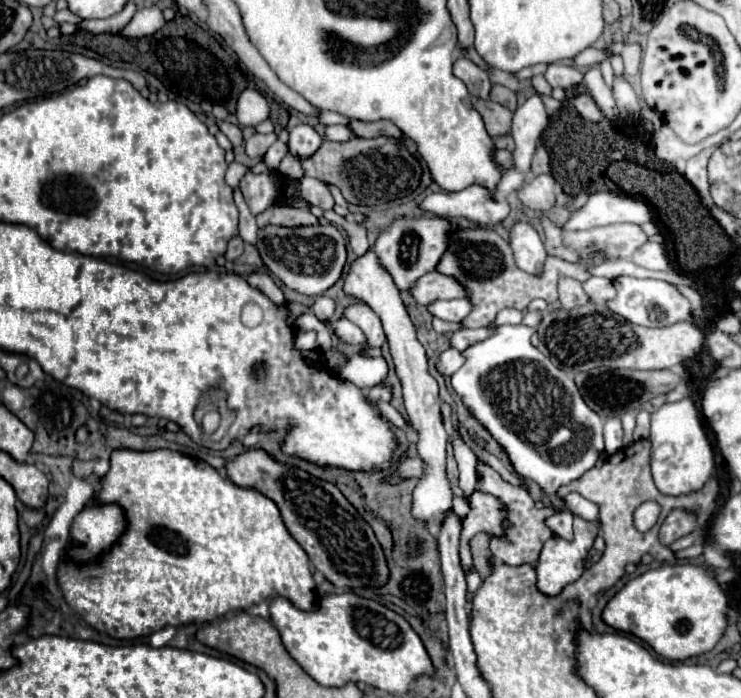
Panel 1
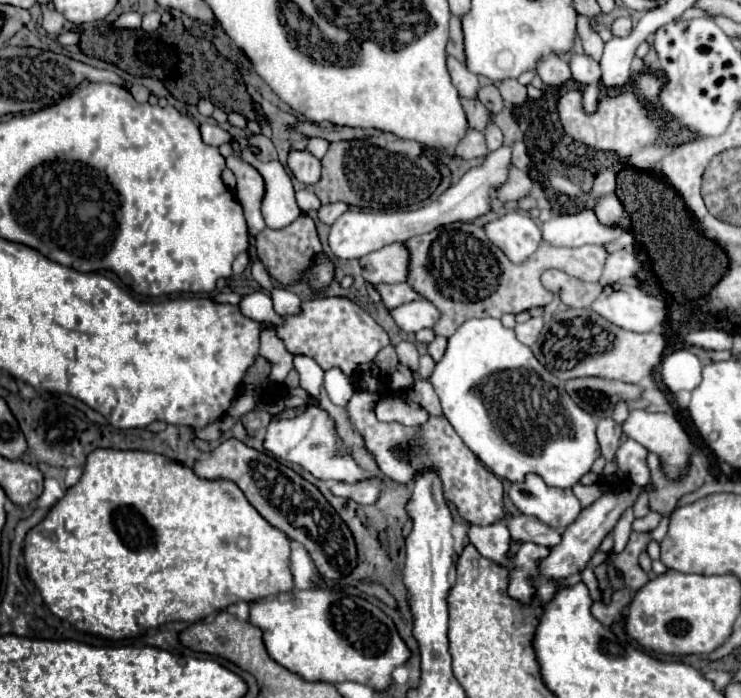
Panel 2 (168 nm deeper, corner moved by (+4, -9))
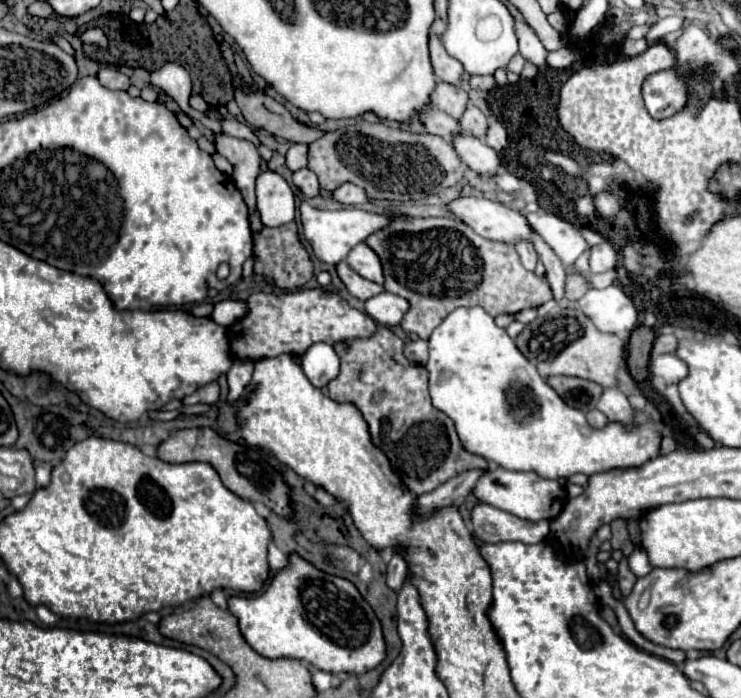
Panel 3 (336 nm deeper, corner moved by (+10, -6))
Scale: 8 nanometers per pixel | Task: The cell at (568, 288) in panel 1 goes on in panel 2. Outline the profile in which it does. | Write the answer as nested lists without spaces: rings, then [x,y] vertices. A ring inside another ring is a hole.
[[[547,270],[541,276],[541,282],[549,292],[559,296],[559,300],[565,306],[571,306],[571,308],[591,308],[597,294],[601,294],[603,290],[601,284],[585,284],[577,278],[567,276],[561,270]]]

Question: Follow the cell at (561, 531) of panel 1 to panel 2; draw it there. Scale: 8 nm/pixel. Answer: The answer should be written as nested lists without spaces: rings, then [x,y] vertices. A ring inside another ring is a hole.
[[[525,514],[511,516],[507,520],[507,526],[509,526],[511,538],[517,542],[535,542],[547,548],[553,548],[561,542],[561,534],[555,528],[547,526],[545,522],[539,522],[539,518],[531,518]]]

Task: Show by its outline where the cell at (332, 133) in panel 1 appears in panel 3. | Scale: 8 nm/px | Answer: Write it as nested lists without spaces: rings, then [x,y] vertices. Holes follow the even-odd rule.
[[[293,143],[293,145],[289,147],[285,159],[287,159],[287,169],[289,169],[291,173],[307,167],[307,151],[309,151],[309,147],[307,147],[307,145],[301,145],[301,143]]]

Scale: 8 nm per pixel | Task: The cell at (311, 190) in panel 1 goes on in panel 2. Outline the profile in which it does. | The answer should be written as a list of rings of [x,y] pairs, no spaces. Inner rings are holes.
[[[335,202],[335,204],[323,204],[319,210],[317,210],[317,218],[323,222],[323,224],[333,224],[349,206],[345,202]]]

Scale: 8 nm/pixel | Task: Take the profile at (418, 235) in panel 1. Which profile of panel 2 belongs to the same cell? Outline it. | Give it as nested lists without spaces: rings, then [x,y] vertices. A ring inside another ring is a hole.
[[[395,242],[391,246],[383,246],[361,258],[363,276],[365,280],[373,284],[407,282],[407,262],[409,260],[411,260],[411,254],[405,244]]]

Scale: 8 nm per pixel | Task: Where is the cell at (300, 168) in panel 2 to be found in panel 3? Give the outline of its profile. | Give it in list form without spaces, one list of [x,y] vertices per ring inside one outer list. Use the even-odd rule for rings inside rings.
[[[299,169],[293,173],[293,183],[295,187],[305,195],[305,197],[317,197],[319,195],[319,183],[317,183],[317,175],[309,169]]]

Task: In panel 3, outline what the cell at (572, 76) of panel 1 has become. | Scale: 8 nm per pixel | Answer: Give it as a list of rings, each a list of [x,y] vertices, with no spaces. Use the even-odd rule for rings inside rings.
[[[509,7],[511,15],[515,17],[515,31],[517,31],[517,39],[519,39],[519,53],[535,63],[537,67],[545,65],[545,57],[547,57],[547,49],[541,45],[541,41],[537,39],[537,35],[533,33],[533,29],[523,21],[523,17],[517,13],[517,9]]]

